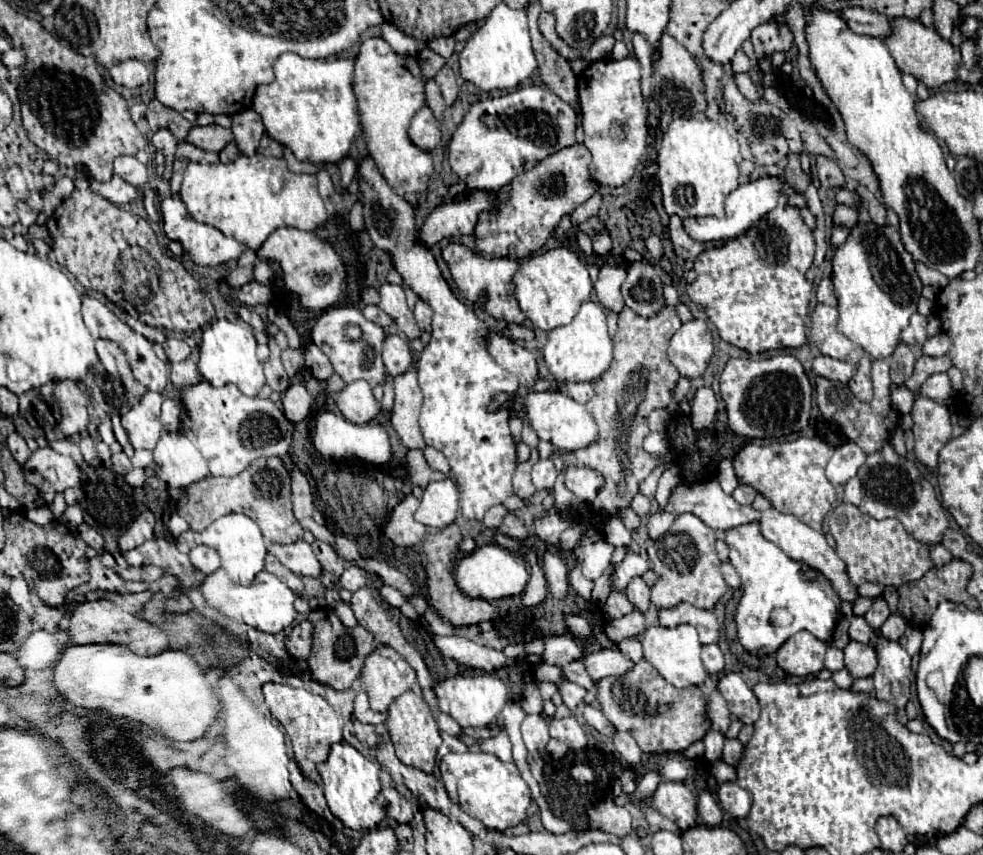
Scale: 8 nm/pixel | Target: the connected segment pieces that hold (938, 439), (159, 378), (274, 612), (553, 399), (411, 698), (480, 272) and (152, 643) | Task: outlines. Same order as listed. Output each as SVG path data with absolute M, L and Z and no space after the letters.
M917 395L911 415L915 421L913 425L915 455L925 467L937 469L937 455L951 441L949 409L935 403L933 399Z
M83 295L83 309L81 309L81 313L83 313L83 321L89 327L89 331L93 333L93 337L115 341L123 349L123 353L127 355L127 361L131 365L131 371L133 371L133 375L135 375L135 379L139 383L143 383L149 391L157 391L157 393L165 391L167 379L169 379L169 365L155 355L153 341L149 341L143 335L139 335L137 331L133 331L121 317L117 317L105 303L101 303L95 297Z
M219 569L217 573L211 573L205 577L205 581L201 585L201 593L209 607L215 607L223 615L243 621L249 627L255 627L263 633L273 633L273 635L281 633L283 629L291 627L297 619L297 611L293 607L293 601L297 599L297 595L283 581L279 581L273 573L267 573L267 571L261 571L257 575L257 581L253 585L245 587L245 585L233 583L227 577L225 569Z
M529 391L527 401L525 401L525 411L527 411L529 421L531 421L533 429L537 431L539 439L549 441L559 449L577 451L577 449L585 449L585 447L597 443L597 439L599 439L599 429L597 429L593 415L585 409L585 405L573 401L569 395L565 395L561 391L543 391L543 393Z
M407 691L401 697L397 697L397 701L393 701L393 705L389 707L389 717L385 721L391 741L395 745L397 757L411 767L417 767L425 773L433 773L435 767L435 755L437 755L437 747L441 745L441 735L439 735L439 727L431 715L429 705L425 703L423 695L419 691Z
M449 243L443 249L443 259L447 261L455 283L471 303L479 305L479 299L483 299L483 309L489 315L495 315L497 319L505 319L507 323L523 323L525 317L517 305L517 299L513 295L513 283L511 283L513 273L519 265L515 259L505 261L507 257L481 257L473 249L461 243Z
M91 601L91 603L81 603L71 615L71 627L69 627L71 643L73 645L91 645L91 643L115 643L115 645L125 645L133 653L149 657L149 655L159 655L169 649L167 635L153 623L147 623L131 613L125 613L121 607L113 605L113 601Z

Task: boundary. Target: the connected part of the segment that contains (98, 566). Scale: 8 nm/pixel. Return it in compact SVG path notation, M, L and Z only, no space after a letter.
M93 557L89 559L89 573L91 573L91 581L77 587L73 591L73 595L77 593L87 593L87 591L97 591L97 589L103 589L103 591L115 591L115 593L139 593L139 591L147 591L151 585L149 583L133 583L133 581L125 581L121 579L115 571L107 569L99 557Z

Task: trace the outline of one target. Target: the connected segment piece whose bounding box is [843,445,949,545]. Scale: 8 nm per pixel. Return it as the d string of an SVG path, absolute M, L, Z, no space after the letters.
M885 445L881 453L867 455L867 461L859 469L857 477L847 481L843 499L857 505L873 519L897 517L905 525L905 529L925 545L941 543L941 537L949 527L947 515L937 499L933 485L919 473L915 463L897 455L891 445Z

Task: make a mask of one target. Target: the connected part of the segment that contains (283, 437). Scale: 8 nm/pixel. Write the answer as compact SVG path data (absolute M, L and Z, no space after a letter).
M201 381L185 391L183 407L187 419L183 431L197 445L215 477L233 477L259 457L283 457L289 451L295 425L285 419L271 399L245 397L235 385L215 389L207 381Z

